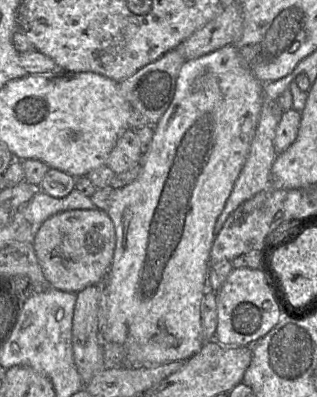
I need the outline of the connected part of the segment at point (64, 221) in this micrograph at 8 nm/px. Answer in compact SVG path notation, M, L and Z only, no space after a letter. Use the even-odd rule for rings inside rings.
M68 210L49 217L34 240L37 260L50 287L78 293L97 285L112 264L116 245L112 220L102 210Z

